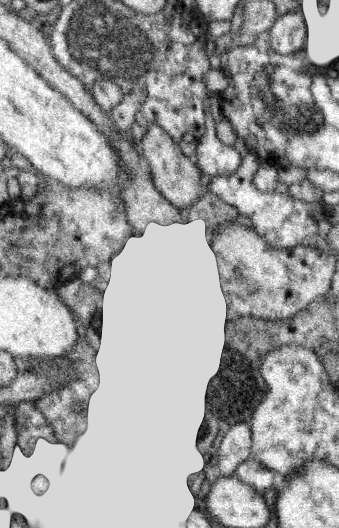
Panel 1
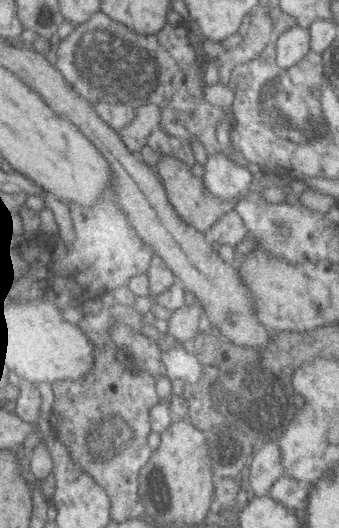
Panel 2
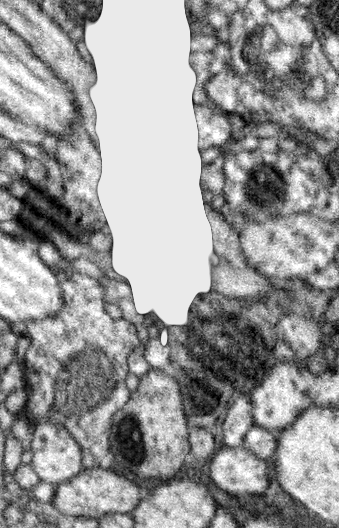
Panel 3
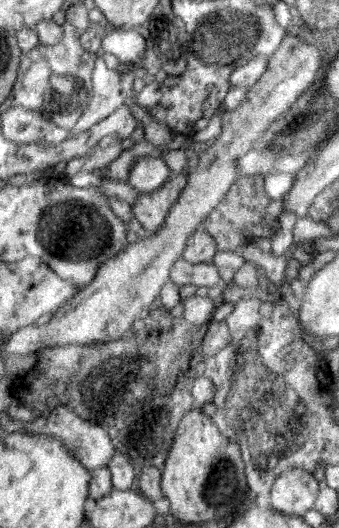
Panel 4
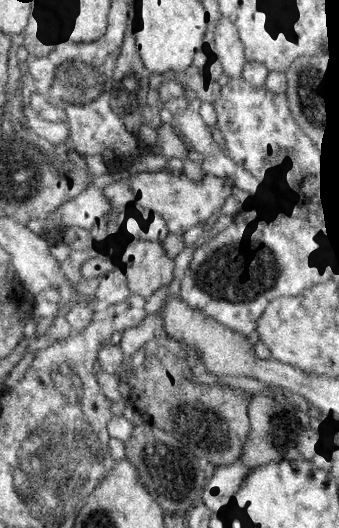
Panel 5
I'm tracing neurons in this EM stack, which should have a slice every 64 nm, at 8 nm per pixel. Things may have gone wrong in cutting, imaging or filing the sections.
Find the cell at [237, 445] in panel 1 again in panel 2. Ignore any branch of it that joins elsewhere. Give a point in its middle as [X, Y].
[268, 468]

